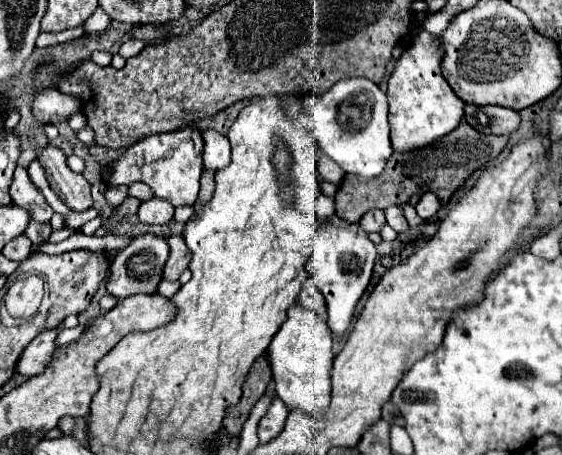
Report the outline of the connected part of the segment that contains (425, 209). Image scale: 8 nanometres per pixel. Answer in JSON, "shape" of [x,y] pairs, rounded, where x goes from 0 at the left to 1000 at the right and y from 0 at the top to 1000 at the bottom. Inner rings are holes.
{"shape":[[[772,420],[754,424],[751,437],[747,437],[744,451],[740,451],[740,464],[744,464],[744,473],[747,473],[751,481],[772,477],[779,459],[783,459],[783,437],[779,437],[779,429],[772,429]]]}

